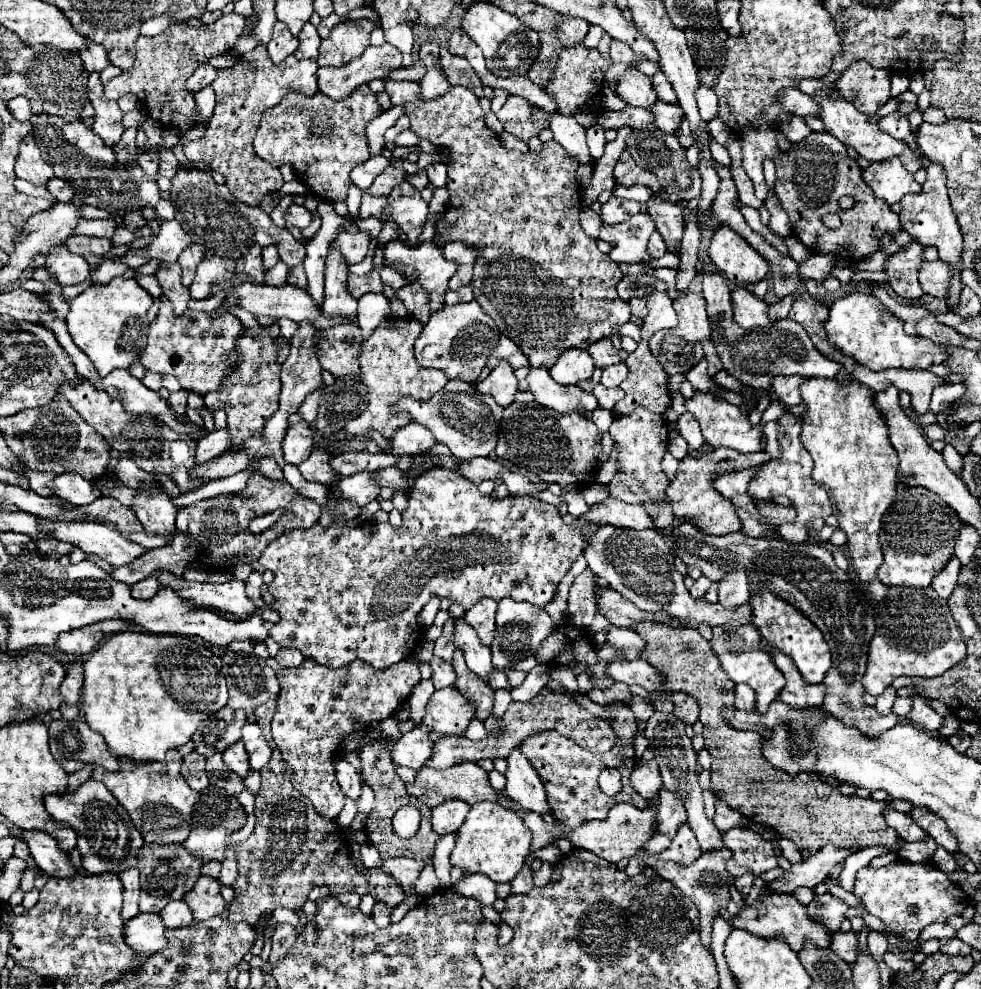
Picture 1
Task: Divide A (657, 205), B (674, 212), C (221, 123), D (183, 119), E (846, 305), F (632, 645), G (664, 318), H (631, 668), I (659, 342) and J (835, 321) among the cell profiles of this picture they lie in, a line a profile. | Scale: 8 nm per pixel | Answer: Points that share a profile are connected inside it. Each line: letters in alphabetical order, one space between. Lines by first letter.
A B
C
D
E J
F
G
H
I

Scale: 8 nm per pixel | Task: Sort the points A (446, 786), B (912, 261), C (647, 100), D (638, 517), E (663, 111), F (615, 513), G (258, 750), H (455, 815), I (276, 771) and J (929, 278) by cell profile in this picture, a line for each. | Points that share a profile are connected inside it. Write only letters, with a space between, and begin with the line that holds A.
A
B
C
D F
E
G
H
I
J

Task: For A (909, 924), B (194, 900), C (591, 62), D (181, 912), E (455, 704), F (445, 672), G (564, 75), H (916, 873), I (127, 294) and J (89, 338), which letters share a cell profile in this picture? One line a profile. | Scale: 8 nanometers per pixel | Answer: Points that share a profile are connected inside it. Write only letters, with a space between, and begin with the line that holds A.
A H
B
C G
D
E
F
I J

